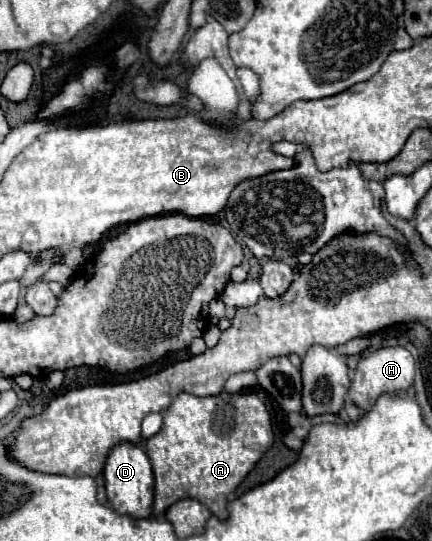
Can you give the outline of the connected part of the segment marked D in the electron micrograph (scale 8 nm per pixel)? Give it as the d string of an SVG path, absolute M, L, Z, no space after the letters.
M121 441L113 445L113 449L107 455L105 467L103 467L103 477L105 477L105 489L107 489L107 499L111 501L113 509L121 515L129 515L133 519L149 517L151 515L151 505L153 505L153 471L149 457L145 451L135 445Z

